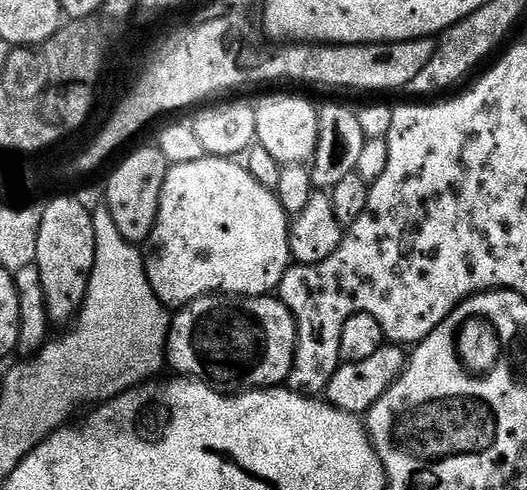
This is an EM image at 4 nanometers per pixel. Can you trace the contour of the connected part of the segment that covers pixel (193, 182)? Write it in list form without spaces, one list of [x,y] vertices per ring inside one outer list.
[[[206,155],[194,163],[182,163],[181,165],[171,166],[164,180],[164,186],[162,187],[160,210],[158,211],[156,226],[152,229],[150,244],[147,246],[147,248],[149,247],[148,253],[146,249],[146,268],[148,270],[148,278],[150,279],[150,287],[154,291],[156,298],[172,311],[179,311],[183,309],[185,305],[190,304],[194,299],[207,297],[209,295],[267,297],[275,294],[282,283],[282,275],[286,275],[289,265],[293,264],[292,252],[290,251],[290,239],[288,238],[289,228],[289,215],[282,207],[282,203],[279,199],[276,198],[275,192],[271,189],[267,189],[262,183],[256,181],[254,175],[252,175],[248,169],[248,166],[239,160]]]

